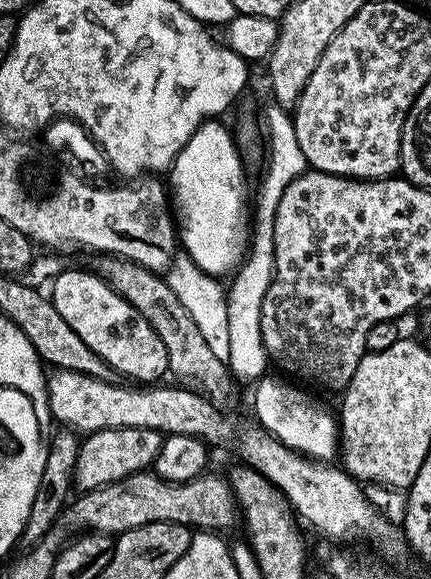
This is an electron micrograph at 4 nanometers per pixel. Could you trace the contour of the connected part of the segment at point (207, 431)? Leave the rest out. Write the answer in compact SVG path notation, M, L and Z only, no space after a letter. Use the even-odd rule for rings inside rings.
M54 370L49 373L46 381L46 397L50 399L50 415L59 425L65 426L79 434L89 434L108 430L109 428L131 428L140 426L148 430L156 430L163 434L175 436L176 434L188 434L201 440L207 445L231 444L238 451L238 456L243 465L254 468L268 482L272 482L278 491L286 498L286 503L303 521L307 520L318 532L323 532L330 540L375 540L378 548L387 556L387 561L394 560L397 556L407 555L408 545L403 533L395 525L391 524L381 511L370 505L366 497L363 485L349 476L341 467L330 462L312 460L308 456L302 456L299 452L293 452L288 446L284 446L272 433L266 431L261 424L241 420L238 416L229 416L213 400L203 396L190 386L178 386L182 388L158 388L162 386L130 386L134 388L121 388L118 382L98 380L95 376L85 376L79 372L63 372Z

